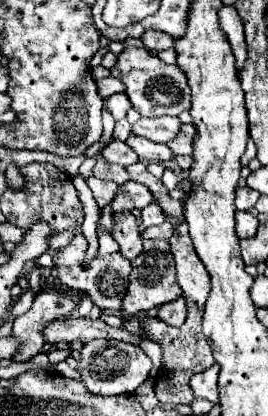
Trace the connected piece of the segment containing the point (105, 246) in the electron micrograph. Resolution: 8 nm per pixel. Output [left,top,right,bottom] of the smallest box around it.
[97,226,120,254]

